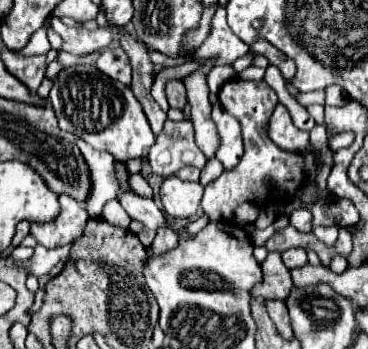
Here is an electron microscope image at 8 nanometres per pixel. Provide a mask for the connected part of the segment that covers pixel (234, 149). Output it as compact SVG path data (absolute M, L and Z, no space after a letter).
M219 101L213 103L213 121L217 123L219 135L221 135L221 147L215 157L223 163L225 169L233 169L239 163L239 159L243 157L239 121L233 115L229 115Z

